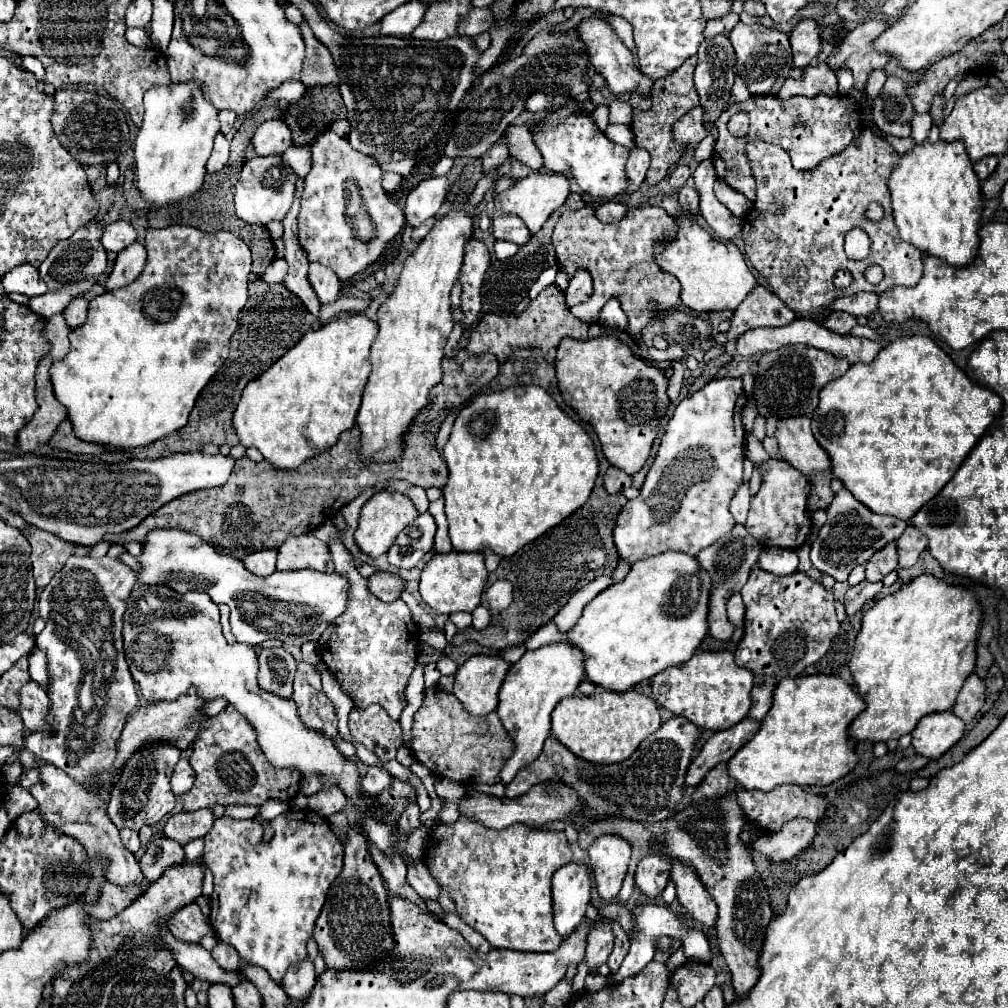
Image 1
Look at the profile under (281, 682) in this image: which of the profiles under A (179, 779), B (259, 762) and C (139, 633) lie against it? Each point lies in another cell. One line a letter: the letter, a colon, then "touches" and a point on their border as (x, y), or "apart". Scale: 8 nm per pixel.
A: apart
B: apart
C: touches (261, 687)

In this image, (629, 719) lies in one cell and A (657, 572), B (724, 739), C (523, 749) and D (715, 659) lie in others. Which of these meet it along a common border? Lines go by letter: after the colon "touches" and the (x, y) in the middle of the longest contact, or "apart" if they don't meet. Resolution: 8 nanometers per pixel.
A: touches (618, 692)
B: apart
C: touches (555, 707)
D: touches (653, 698)

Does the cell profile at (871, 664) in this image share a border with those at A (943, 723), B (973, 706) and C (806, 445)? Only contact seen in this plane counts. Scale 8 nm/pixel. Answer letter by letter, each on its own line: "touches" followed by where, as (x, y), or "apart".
A: touches (928, 714)
B: touches (960, 690)
C: apart

